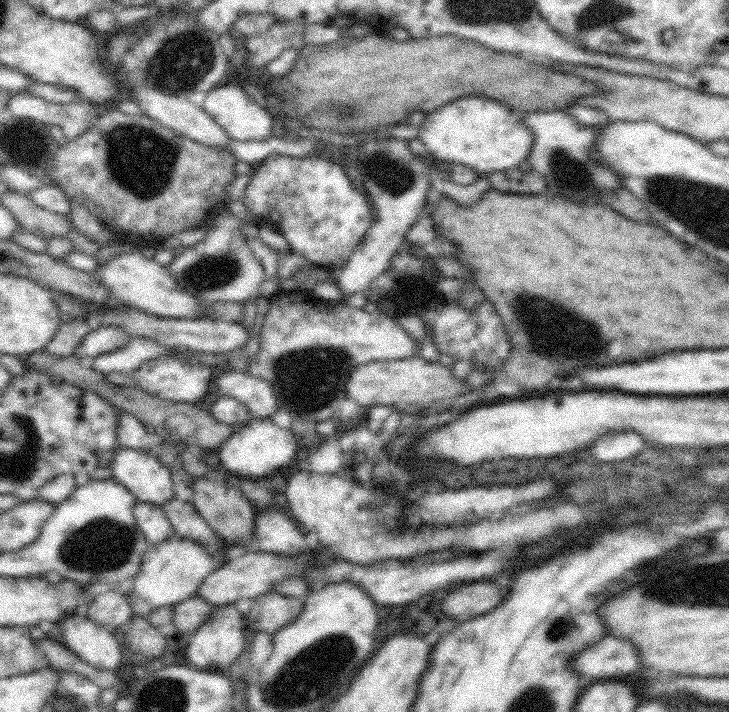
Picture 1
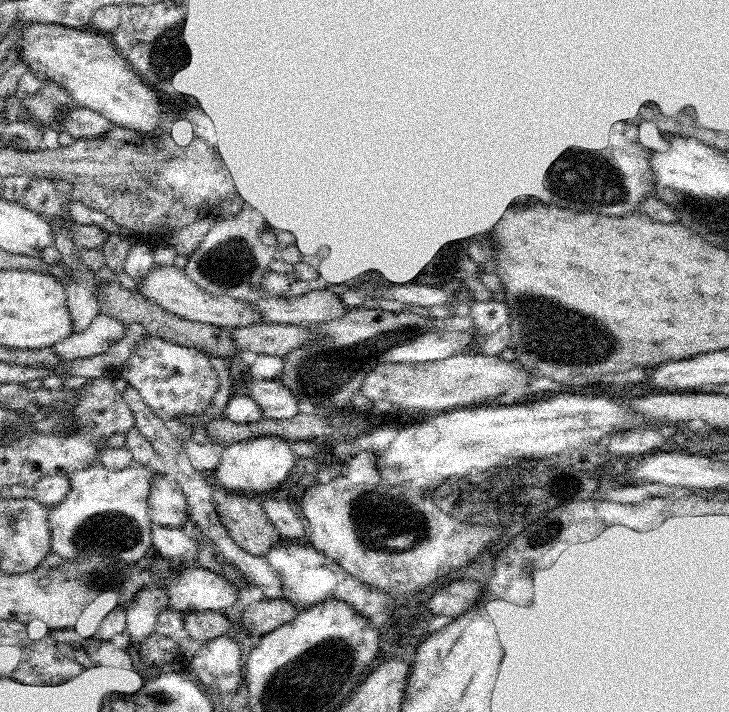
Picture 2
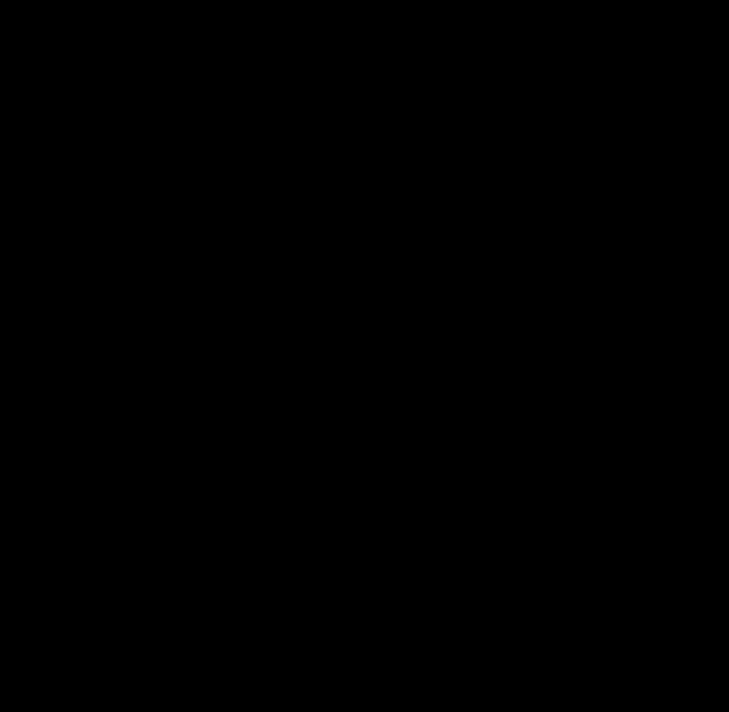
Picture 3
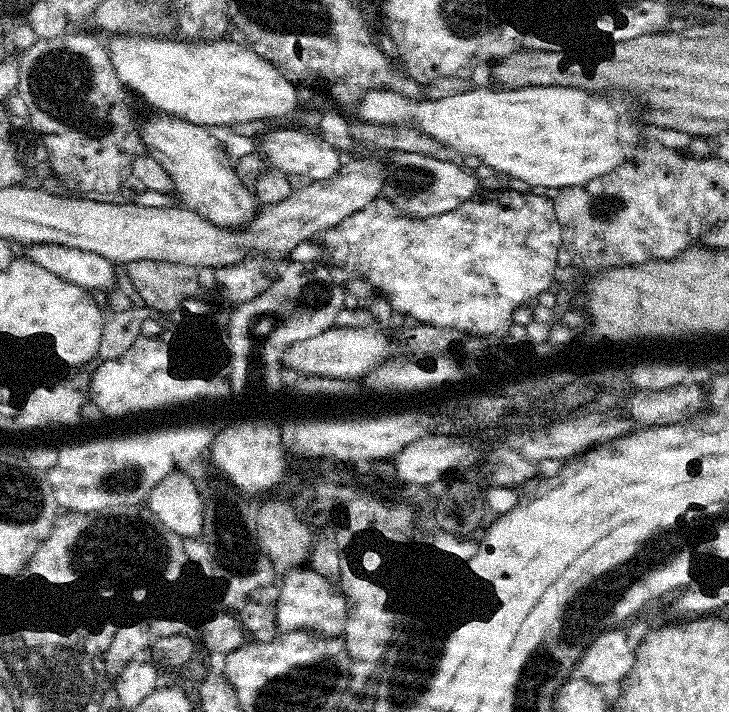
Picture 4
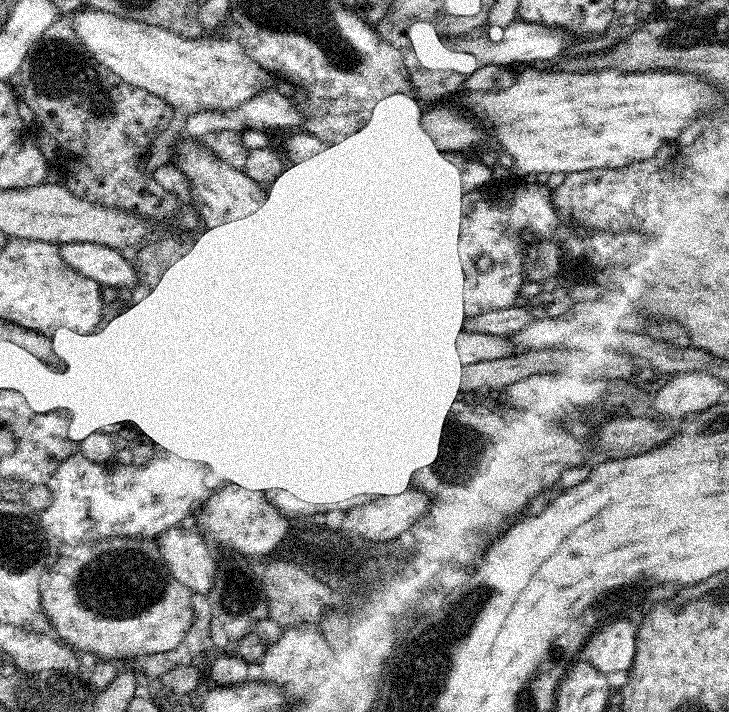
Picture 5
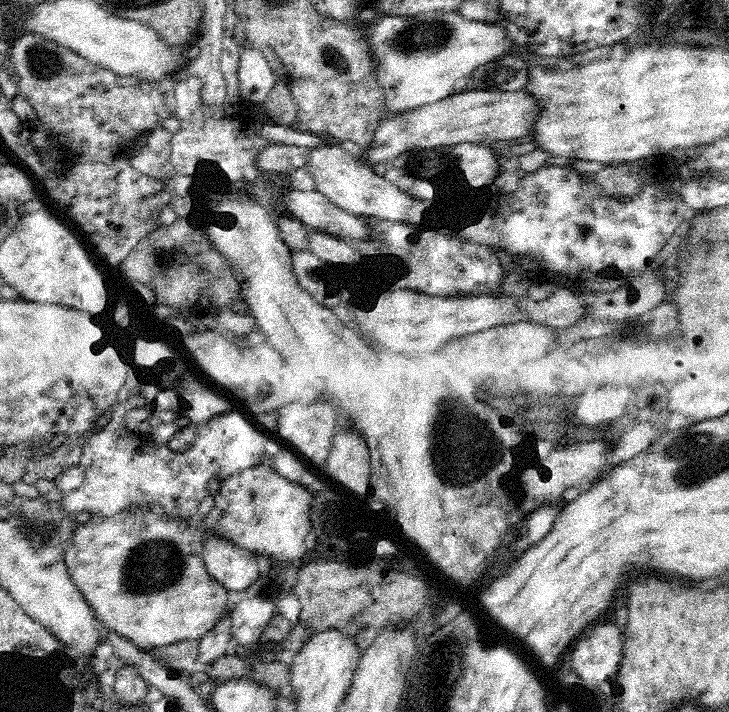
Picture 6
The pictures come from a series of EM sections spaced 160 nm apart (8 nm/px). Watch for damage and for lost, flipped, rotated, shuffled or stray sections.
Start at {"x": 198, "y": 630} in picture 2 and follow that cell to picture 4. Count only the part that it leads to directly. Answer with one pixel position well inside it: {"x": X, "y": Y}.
{"x": 221, "y": 632}

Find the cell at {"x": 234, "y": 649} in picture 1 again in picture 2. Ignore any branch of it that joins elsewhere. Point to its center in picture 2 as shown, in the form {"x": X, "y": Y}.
{"x": 218, "y": 663}

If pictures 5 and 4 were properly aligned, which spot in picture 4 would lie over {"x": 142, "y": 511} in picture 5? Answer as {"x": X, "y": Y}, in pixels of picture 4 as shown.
{"x": 143, "y": 467}

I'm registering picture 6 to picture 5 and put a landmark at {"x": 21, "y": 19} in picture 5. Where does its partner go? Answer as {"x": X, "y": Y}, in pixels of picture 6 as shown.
{"x": 6, "y": 20}

